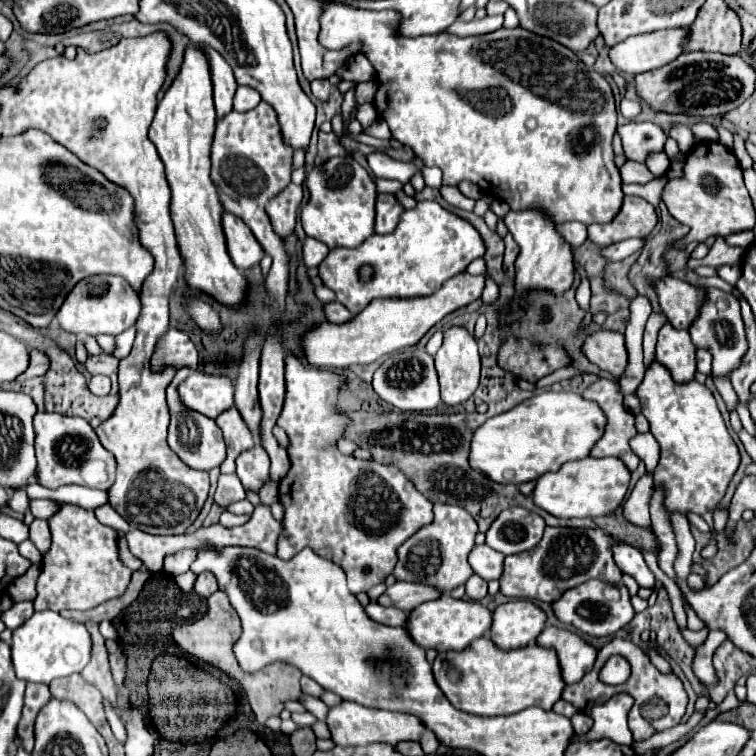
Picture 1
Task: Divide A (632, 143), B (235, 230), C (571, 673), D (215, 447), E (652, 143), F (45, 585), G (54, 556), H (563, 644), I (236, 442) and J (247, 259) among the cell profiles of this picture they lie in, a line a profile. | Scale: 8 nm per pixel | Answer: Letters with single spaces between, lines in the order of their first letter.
A E
B J
C H
D
F G
I

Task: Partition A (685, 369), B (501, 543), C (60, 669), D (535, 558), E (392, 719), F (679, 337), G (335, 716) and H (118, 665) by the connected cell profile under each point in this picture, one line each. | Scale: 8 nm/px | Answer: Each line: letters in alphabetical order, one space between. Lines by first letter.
A F
B
C
D
E G
H

